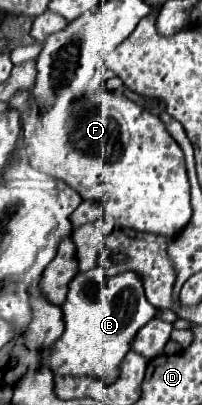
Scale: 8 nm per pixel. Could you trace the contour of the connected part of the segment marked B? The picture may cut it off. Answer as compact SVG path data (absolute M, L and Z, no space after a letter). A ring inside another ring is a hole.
M136 271L118 273L108 277L102 285L94 281L94 273L78 273L68 283L68 297L62 305L66 331L50 347L46 365L54 375L94 375L112 383L118 377L122 357L130 351L130 343L140 327L156 315L156 307L144 295L142 277ZM126 299L126 305L124 305Z

